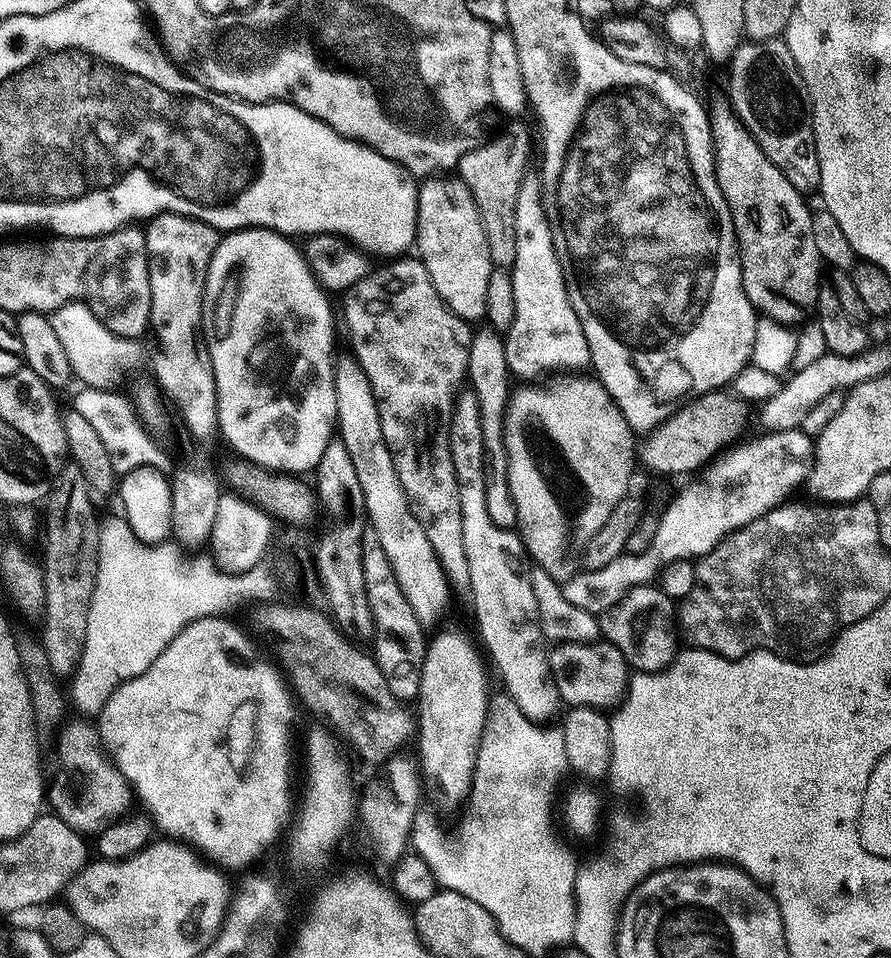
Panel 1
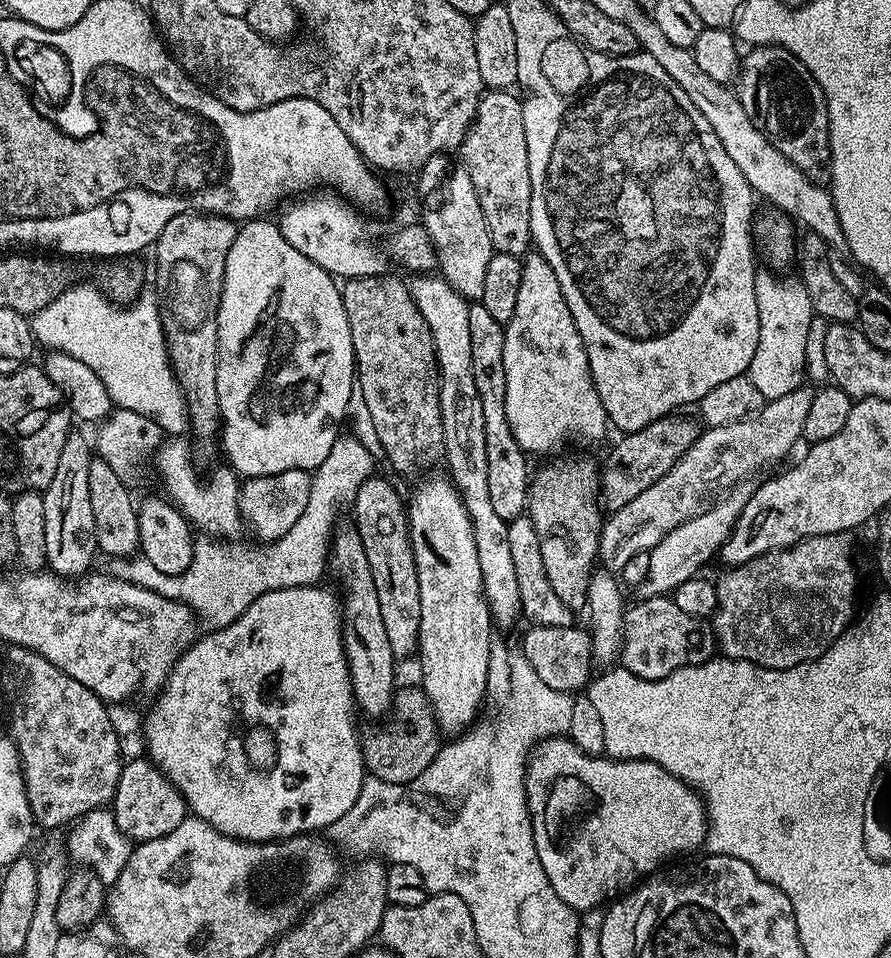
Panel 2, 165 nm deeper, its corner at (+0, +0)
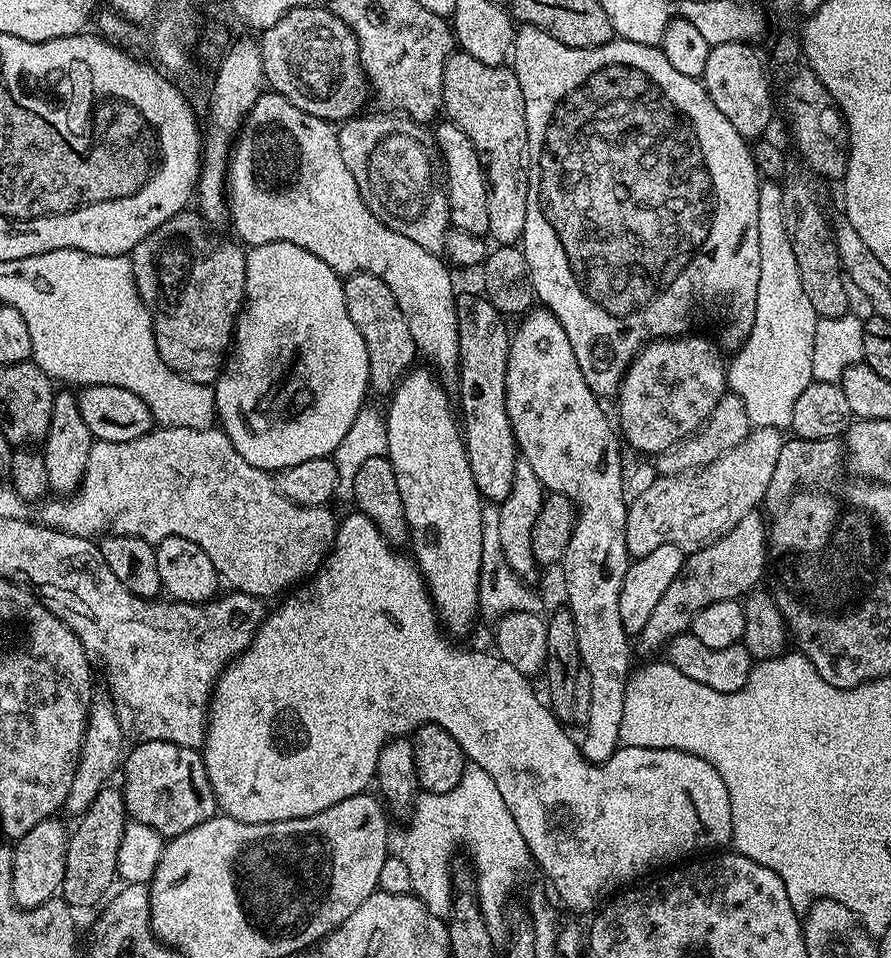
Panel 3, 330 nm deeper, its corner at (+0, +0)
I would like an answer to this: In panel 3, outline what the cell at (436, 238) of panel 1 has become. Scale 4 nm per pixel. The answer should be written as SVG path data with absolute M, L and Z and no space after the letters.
M443 123L435 125L437 128L434 128L434 135L440 156L444 160L444 174L448 181L448 219L453 229L483 237L490 226L488 177L470 138L466 138L465 132L458 125Z

